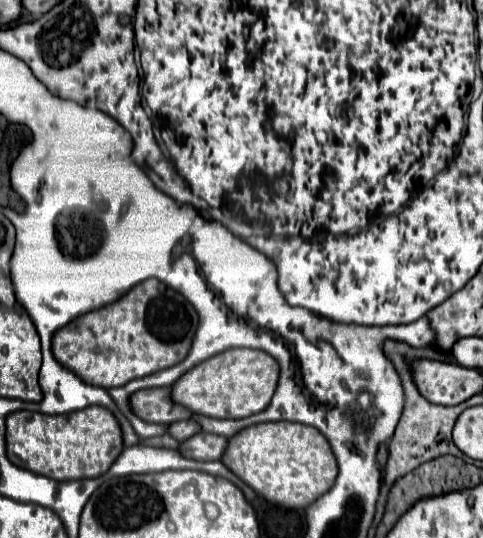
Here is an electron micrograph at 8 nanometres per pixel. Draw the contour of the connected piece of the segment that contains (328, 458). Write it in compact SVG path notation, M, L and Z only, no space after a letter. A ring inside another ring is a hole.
M265 422L249 426L229 438L227 452L221 460L261 496L285 508L307 508L331 490L339 472L337 458L327 438L317 428L297 422Z

